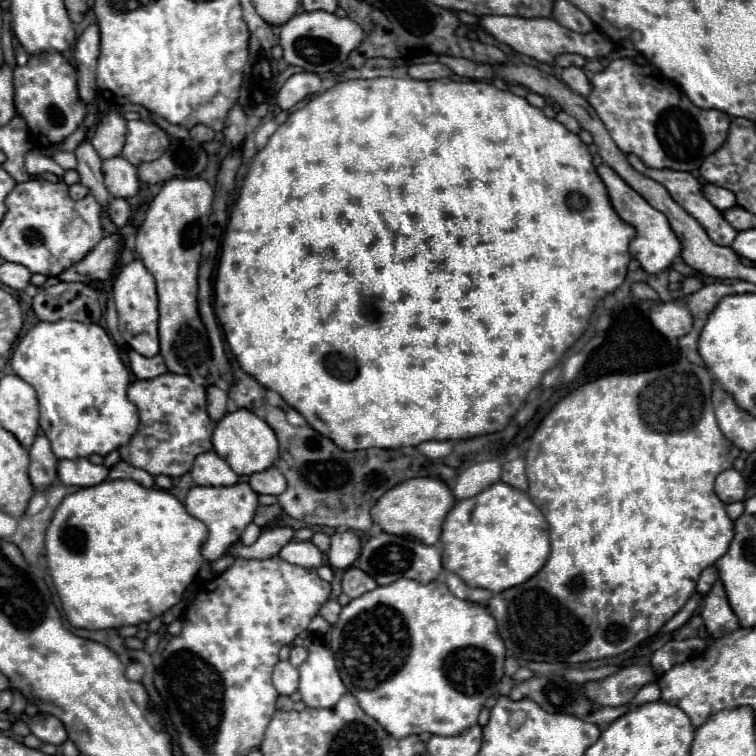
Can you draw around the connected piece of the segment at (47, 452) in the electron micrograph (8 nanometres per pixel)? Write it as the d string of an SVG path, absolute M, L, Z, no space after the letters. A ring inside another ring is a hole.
M38 435L30 447L30 481L34 487L48 487L56 481L58 459L50 449L50 441Z

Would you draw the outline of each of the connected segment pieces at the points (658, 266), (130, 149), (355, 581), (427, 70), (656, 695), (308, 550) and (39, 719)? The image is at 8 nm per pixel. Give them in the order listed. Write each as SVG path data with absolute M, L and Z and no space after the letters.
M602 163L596 171L598 171L602 183L606 185L612 209L618 213L618 217L624 223L628 223L636 229L636 235L630 241L630 255L640 263L640 267L646 273L666 271L682 251L682 243L678 241L676 233L670 229L670 223L668 223L666 215L660 213L658 209L654 209L642 195L634 193L634 189L630 189L630 185L626 185L626 181L622 181L622 177L618 177L618 173L614 173L614 169L610 169L608 165Z
M132 119L128 121L126 143L120 155L126 157L132 165L140 165L144 161L158 159L168 145L168 135L158 125L142 119Z
M350 567L350 569L346 569L346 573L344 573L344 577L342 577L342 591L348 595L348 597L360 597L362 593L368 593L368 591L372 591L372 589L376 589L376 581L370 577L370 575L366 575L362 569L358 569L358 567Z
M424 63L424 65L412 65L408 67L408 73L412 79L418 81L430 81L430 79L446 79L452 77L452 69L442 63Z
M650 683L650 685L644 685L638 693L636 693L636 697L632 699L632 707L636 707L636 705L644 705L644 703L650 703L650 701L658 701L660 699L660 689L658 689L658 685L656 683Z
M310 541L288 543L284 547L284 561L306 567L306 569L318 569L324 563L324 555Z
M36 715L34 719L28 721L32 733L42 741L42 743L50 743L50 745L62 745L68 735L64 725L60 723L60 719L52 717L52 715Z

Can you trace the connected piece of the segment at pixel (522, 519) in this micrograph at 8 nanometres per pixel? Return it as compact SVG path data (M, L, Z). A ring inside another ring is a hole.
M494 483L482 493L458 501L452 511L446 515L442 527L442 567L458 573L466 585L490 589L492 593L500 593L502 589L510 589L514 585L522 585L534 573L542 569L550 555L550 539L548 539L548 525L542 511L530 501L524 491L518 491L506 483Z

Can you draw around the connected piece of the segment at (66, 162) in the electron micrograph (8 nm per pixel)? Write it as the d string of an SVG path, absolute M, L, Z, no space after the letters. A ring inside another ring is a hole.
M59 151L52 158L64 170L76 169L76 157L72 152Z

